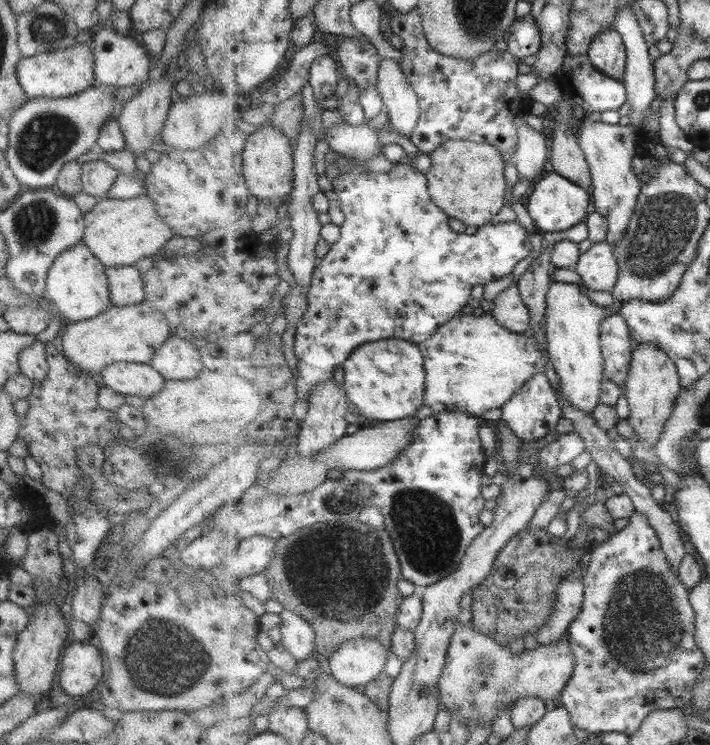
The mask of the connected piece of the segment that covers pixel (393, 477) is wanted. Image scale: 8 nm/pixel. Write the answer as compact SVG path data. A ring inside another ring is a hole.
M467 411L433 412L430 417L426 417L419 421L417 428L415 428L413 432L413 442L411 442L411 444L407 446L407 449L404 452L401 452L395 460L393 460L393 463L390 463L388 466L375 471L343 472L343 478L327 480L323 486L319 486L312 491L307 491L298 495L271 495L263 485L253 485L244 492L244 495L237 505L226 504L216 508L216 511L201 525L199 524L199 527L193 533L202 534L205 531L217 530L219 532L225 532L227 536L233 536L233 532L235 532L237 536L241 538L241 541L251 538L251 536L259 535L280 541L281 539L293 535L295 532L307 531L309 526L313 526L317 523L329 523L332 520L353 520L359 517L359 513L366 506L375 505L383 511L386 518L386 529L392 536L393 544L395 545L396 553L401 563L403 578L424 589L457 571L461 566L461 561L465 558L469 547L472 546L473 541L477 536L481 535L481 532L485 531L485 526L479 522L479 516L481 516L481 512L486 509L487 504L487 500L485 503L485 498L483 498L483 494L481 494L481 478L483 478L485 463L487 462L481 435L479 435L482 423L483 421L481 421L479 416L469 415Z

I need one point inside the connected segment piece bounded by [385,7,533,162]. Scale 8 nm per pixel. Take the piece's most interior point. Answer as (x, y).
(478, 100)

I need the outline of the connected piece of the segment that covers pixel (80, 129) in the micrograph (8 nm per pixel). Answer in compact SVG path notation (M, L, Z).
M99 84L68 97L26 99L7 119L8 145L4 152L7 166L22 189L52 189L63 164L95 148L101 125L119 109L112 88Z

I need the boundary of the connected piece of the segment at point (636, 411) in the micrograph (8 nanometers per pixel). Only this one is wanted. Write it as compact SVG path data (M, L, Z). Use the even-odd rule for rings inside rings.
M651 343L639 344L632 352L632 366L626 389L630 411L627 421L642 446L652 446L654 451L659 445L661 435L665 434L665 424L673 416L682 388L677 365L667 352Z

